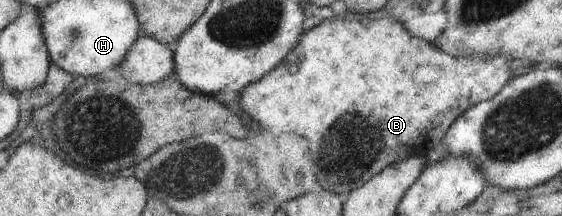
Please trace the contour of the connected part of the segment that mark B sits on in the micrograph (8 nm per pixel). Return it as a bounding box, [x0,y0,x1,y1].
[239,16,513,197]

